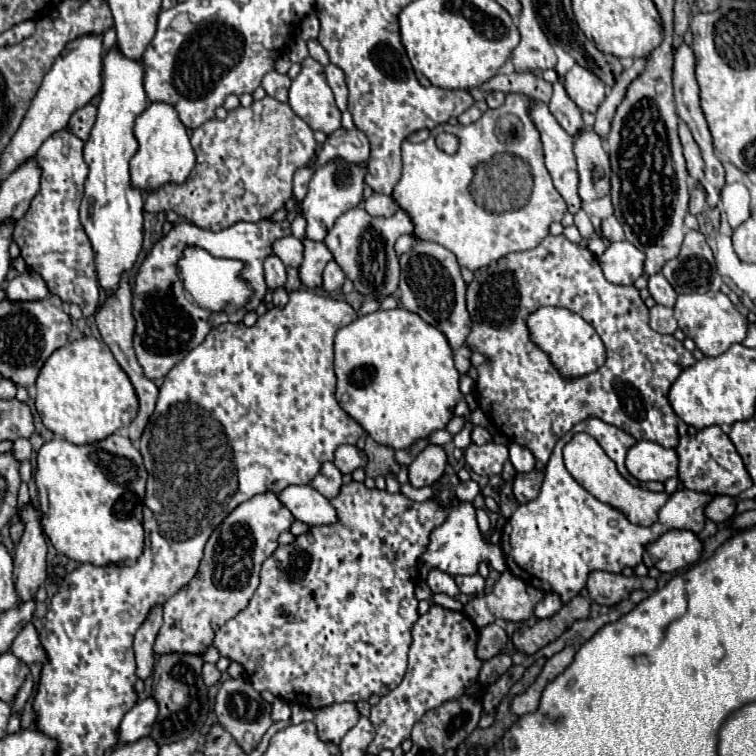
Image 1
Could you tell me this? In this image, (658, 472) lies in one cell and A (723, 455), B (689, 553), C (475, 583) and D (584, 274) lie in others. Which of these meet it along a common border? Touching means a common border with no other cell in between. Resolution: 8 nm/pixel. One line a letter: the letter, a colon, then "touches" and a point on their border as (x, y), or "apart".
A: touches (678, 461)
B: apart
C: apart
D: touches (657, 443)

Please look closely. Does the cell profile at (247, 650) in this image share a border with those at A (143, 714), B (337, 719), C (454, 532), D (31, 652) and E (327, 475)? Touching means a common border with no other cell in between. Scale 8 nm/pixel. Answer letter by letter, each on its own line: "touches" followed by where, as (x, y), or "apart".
A: apart
B: touches (337, 703)
C: touches (431, 532)
D: apart
E: touches (338, 493)

